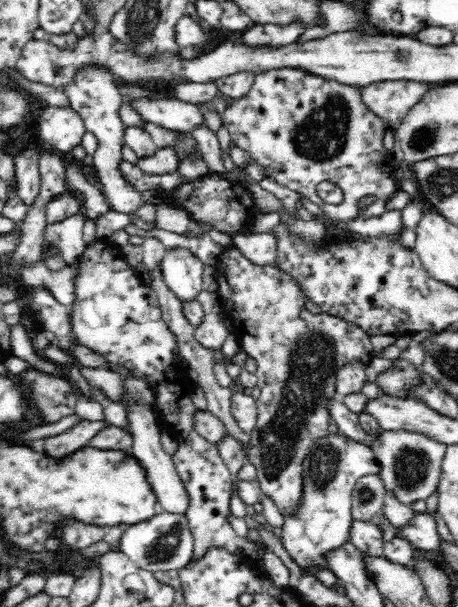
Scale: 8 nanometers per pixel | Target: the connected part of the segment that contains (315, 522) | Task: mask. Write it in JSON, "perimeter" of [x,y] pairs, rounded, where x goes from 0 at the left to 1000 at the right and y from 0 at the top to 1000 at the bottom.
{"perimeter":[[[740,712],[718,715],[692,723],[677,738],[659,761],[659,817],[640,845],[614,845],[622,853],[622,863],[614,870],[614,895],[635,919],[679,949],[688,949],[705,937],[723,942],[718,913],[727,906],[745,906],[753,896],[764,895],[764,873],[771,870],[769,811],[784,787],[803,783],[830,783],[834,768],[823,758],[821,748],[810,736],[766,725]]]}

